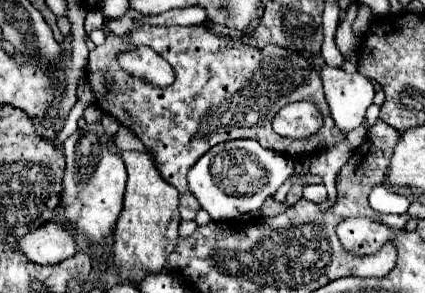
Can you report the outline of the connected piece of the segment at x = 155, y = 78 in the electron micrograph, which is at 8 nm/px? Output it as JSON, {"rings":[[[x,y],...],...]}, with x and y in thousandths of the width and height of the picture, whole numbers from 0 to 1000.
{"rings":[[[320,160],[311,174],[287,174],[278,188],[282,229],[362,297],[391,297],[409,276],[409,242],[400,222],[353,160]]]}

